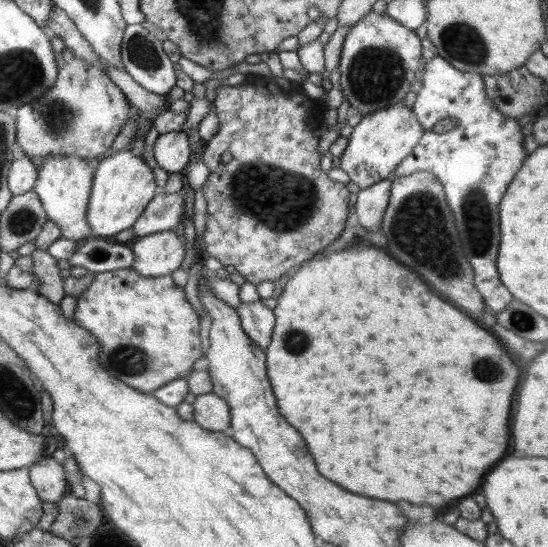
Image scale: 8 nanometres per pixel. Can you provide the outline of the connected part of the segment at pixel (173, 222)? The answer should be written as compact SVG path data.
M185 191L155 195L133 224L134 235L145 236L174 230L184 215Z

